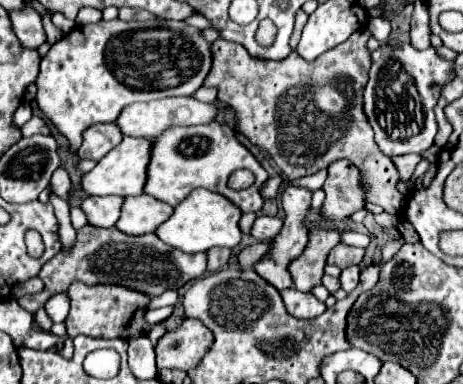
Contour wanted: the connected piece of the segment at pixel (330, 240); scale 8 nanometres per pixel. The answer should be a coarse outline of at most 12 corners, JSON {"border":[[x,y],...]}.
{"border":[[311,228],[309,242],[289,266],[293,284],[321,284],[327,254],[341,232]]}

